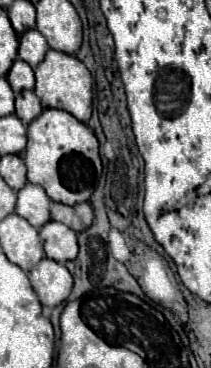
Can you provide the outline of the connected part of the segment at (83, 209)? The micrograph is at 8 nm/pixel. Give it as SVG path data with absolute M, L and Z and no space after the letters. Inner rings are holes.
M54 203L52 211L50 211L50 217L54 221L60 221L60 223L68 225L74 231L82 231L82 229L92 225L94 213L92 213L90 203L78 203L78 205L72 205L72 207L62 205L62 203Z

